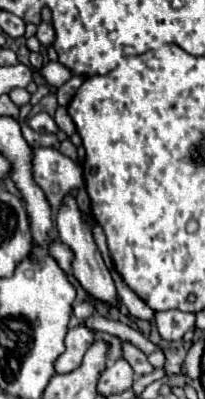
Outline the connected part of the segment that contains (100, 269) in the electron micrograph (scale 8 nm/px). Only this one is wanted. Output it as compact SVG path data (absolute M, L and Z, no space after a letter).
M65 194L63 196L63 204L59 206L57 210L57 216L55 216L55 226L57 226L57 232L59 232L59 240L63 244L67 244L73 252L75 252L75 260L73 260L73 274L75 278L81 282L81 286L91 294L95 296L97 300L101 302L107 302L107 304L117 304L117 290L115 290L115 284L113 284L113 278L101 258L101 252L93 240L93 220L85 220L83 212L79 210L77 202L75 202L75 196L73 194Z

